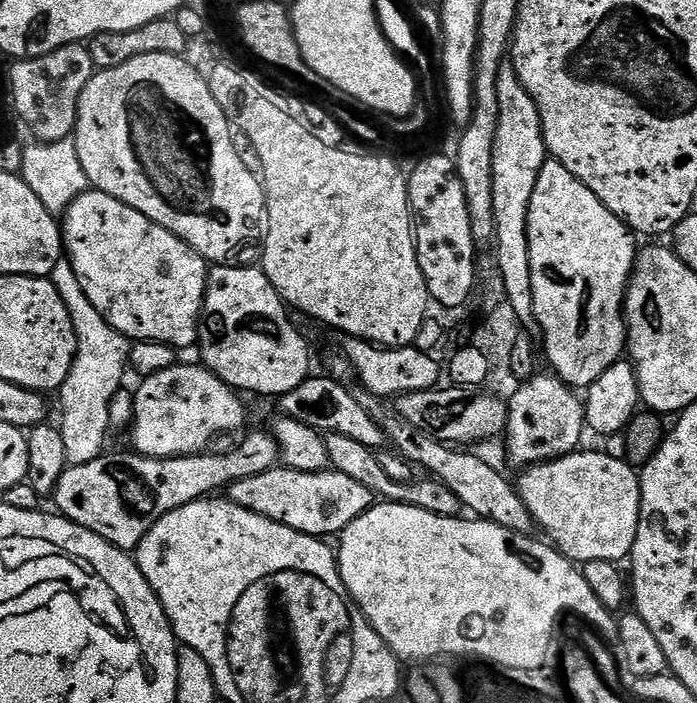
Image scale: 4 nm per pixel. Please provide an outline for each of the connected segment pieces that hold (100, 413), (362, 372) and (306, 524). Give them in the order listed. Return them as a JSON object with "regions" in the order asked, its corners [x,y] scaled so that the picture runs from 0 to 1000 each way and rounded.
{"regions":[[[[96,367],[82,373],[72,397],[89,430],[95,430],[95,441],[100,441],[100,458],[106,458],[109,477],[109,508],[100,521],[100,532],[95,532],[95,543],[89,543],[83,555],[88,597],[83,607],[93,630],[95,654],[103,664],[122,661],[148,647],[152,617],[158,612],[158,569],[179,545],[178,529],[185,528],[184,505],[191,485],[164,469],[164,464],[135,441]]],[[[499,481],[492,486],[495,489],[494,498],[491,498],[491,506],[498,511],[504,519],[509,539],[512,542],[516,539],[515,550],[531,560],[547,566],[567,566],[581,563],[582,560],[604,558],[605,555],[617,555],[633,545],[634,518],[630,518],[630,515],[624,512],[624,505],[603,501],[601,496],[593,492],[584,495],[547,495],[541,491],[529,489],[527,484],[512,484],[509,481]]],[[[397,663],[364,680],[347,680],[347,686],[336,686],[326,696],[324,706],[364,731],[376,731],[393,743],[405,743],[405,748],[456,764],[492,757],[508,737],[527,728],[537,716],[534,700],[508,686],[508,680],[496,680],[496,674],[481,669],[429,671],[412,663]]]]}

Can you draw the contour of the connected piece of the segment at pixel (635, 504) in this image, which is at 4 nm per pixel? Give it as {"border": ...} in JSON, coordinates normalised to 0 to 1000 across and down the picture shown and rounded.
{"border":[[[828,640],[819,643],[815,649],[802,649],[798,654],[788,654],[783,660],[766,660],[750,667],[745,673],[746,688],[743,686],[746,708],[768,740],[768,750],[773,754],[776,751],[782,757],[779,761],[791,770],[798,784],[803,785],[812,795],[832,805],[845,802],[846,799],[875,799],[877,802],[884,802],[885,799],[891,799],[890,797],[900,798],[907,789],[910,765],[915,760],[915,743],[918,741],[918,679],[914,667],[902,660],[900,653],[888,654],[887,651],[875,651],[865,640],[857,640],[857,643],[838,642]]]}

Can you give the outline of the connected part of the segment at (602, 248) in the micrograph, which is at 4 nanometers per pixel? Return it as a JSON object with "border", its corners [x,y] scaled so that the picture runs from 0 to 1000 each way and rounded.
{"border":[[[785,226],[778,236],[778,248],[772,248],[772,265],[766,265],[766,282],[760,282],[760,304],[758,306],[758,337],[760,339],[760,407],[766,418],[766,447],[769,461],[775,467],[775,478],[780,484],[780,501],[792,516],[791,528],[802,535],[811,546],[826,555],[841,555],[875,521],[881,521],[897,505],[898,501],[898,462],[895,459],[895,422],[901,414],[901,398],[907,394],[907,380],[912,376],[915,363],[914,337],[901,320],[894,319],[882,304],[812,236],[803,229]]]}

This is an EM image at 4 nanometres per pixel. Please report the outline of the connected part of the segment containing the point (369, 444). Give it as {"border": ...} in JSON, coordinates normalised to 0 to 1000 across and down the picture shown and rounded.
{"border":[[[443,533],[433,543],[433,549],[422,549],[416,560],[405,566],[406,590],[419,597],[433,600],[461,617],[491,617],[491,623],[508,623],[508,629],[519,629],[519,634],[535,640],[552,636],[554,622],[547,609],[547,599],[534,596],[534,592],[519,578],[514,578],[511,558],[499,553],[489,542],[476,539],[475,533]]]}

